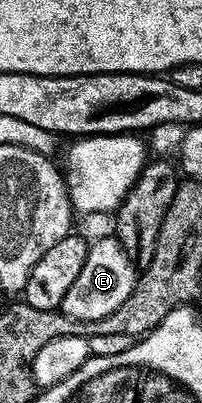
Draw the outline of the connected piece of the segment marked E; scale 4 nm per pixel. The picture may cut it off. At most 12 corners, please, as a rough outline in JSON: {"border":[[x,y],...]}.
{"border":[[114,235],[87,249],[61,311],[100,320],[133,294],[137,269]]}

